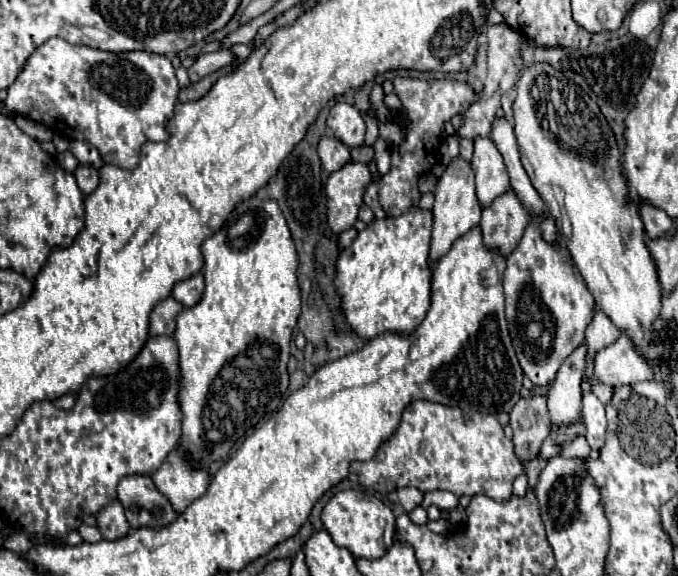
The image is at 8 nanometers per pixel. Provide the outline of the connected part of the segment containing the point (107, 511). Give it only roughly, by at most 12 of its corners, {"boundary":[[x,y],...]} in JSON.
{"boundary":[[118,500],[98,512],[104,540],[118,540],[130,530]]}

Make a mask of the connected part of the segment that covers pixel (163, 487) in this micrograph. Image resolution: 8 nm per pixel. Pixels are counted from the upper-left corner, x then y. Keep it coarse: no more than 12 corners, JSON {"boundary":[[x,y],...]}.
{"boundary":[[180,450],[152,480],[178,512],[208,488],[208,472]]}

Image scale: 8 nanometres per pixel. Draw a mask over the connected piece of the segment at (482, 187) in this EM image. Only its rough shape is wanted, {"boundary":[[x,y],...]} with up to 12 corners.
{"boundary":[[490,138],[474,140],[470,164],[482,208],[510,190],[502,154]]}

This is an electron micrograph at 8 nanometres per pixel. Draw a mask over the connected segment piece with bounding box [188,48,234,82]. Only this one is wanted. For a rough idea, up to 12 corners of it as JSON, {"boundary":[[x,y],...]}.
{"boundary":[[228,48],[198,54],[188,68],[192,82],[230,64],[234,54]]}

